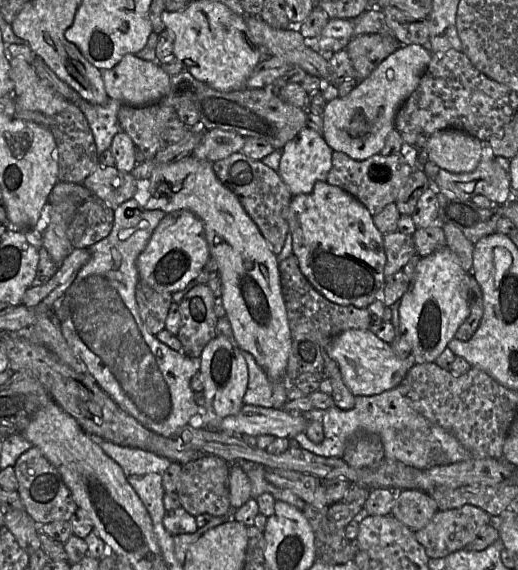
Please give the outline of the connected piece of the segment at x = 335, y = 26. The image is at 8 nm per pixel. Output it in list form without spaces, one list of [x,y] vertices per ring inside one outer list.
[[[329,19],[317,39],[305,39],[316,52],[333,54],[346,49],[354,36],[354,19]]]

